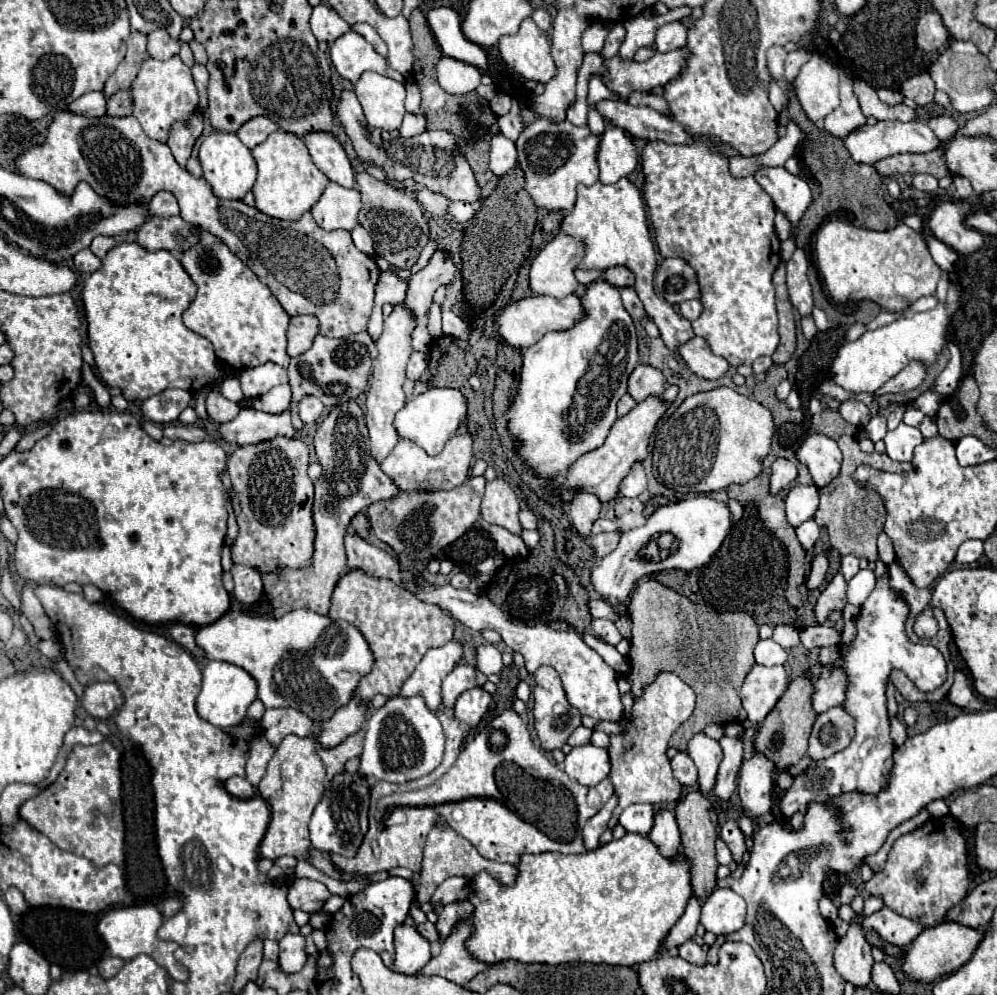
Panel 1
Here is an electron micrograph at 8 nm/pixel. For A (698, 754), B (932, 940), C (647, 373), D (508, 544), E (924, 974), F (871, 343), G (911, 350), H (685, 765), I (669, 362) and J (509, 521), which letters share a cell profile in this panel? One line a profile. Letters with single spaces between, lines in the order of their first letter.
A
B E
C
D
F G
H
I
J

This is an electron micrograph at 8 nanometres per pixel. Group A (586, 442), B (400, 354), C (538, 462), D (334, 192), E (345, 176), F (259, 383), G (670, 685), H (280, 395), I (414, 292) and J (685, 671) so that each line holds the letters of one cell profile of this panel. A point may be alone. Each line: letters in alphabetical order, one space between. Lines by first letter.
A C
B
D
E
F
G
H
I
J

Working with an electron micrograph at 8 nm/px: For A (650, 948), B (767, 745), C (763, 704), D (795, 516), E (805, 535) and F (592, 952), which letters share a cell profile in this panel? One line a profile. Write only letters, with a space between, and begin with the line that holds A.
A F
B
C
D
E

